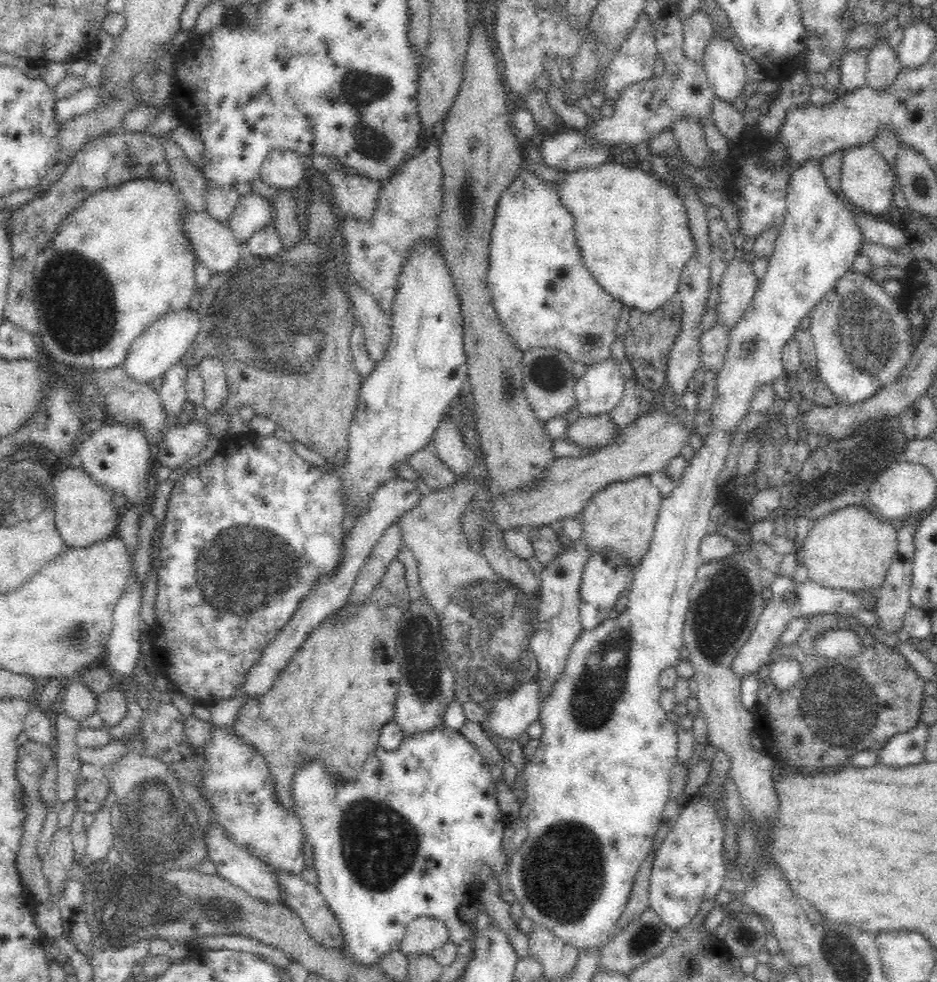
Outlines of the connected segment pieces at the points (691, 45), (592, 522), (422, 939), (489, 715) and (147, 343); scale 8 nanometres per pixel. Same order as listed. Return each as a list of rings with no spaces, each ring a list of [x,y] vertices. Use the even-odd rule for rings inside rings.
[[[696,12],[692,18],[684,22],[684,42],[682,52],[684,58],[694,62],[704,62],[706,46],[710,46],[714,38],[714,28],[704,12]]]
[[[638,476],[624,482],[612,482],[600,492],[596,492],[582,512],[584,540],[592,554],[614,552],[622,562],[638,568],[642,560],[650,554],[660,506],[664,494],[652,484],[650,476]]]
[[[416,918],[406,928],[406,936],[400,942],[400,950],[404,954],[418,952],[418,954],[432,954],[436,948],[446,944],[450,938],[450,932],[446,924],[438,918]]]
[[[538,674],[526,682],[526,686],[518,686],[518,690],[514,694],[510,694],[510,698],[500,698],[494,702],[494,706],[490,706],[488,710],[482,708],[478,702],[470,700],[464,704],[464,714],[470,722],[476,722],[478,726],[484,728],[486,736],[492,732],[494,738],[500,738],[500,740],[516,740],[520,738],[528,726],[540,718],[540,692],[538,692]]]
[[[188,306],[162,316],[154,326],[150,326],[150,330],[146,330],[146,334],[142,334],[130,346],[130,350],[126,354],[126,362],[122,364],[126,376],[130,376],[134,382],[142,382],[142,384],[150,384],[156,378],[164,376],[166,370],[170,370],[170,366],[174,366],[174,362],[184,358],[184,354],[190,348],[190,344],[194,342],[198,330],[200,330],[198,310],[190,312]]]

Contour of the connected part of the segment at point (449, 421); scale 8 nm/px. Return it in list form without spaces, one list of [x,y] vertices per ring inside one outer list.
[[[446,416],[440,422],[438,430],[434,432],[432,448],[436,456],[458,476],[458,480],[472,470],[476,452],[464,444],[458,428],[458,420],[454,416]]]

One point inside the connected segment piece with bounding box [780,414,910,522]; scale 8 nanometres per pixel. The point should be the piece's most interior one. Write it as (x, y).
(840, 472)

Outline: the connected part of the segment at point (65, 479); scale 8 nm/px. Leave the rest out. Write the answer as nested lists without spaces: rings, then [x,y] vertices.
[[[68,466],[60,470],[54,478],[54,512],[56,512],[56,528],[60,538],[64,540],[66,548],[88,548],[96,542],[110,538],[120,522],[118,508],[114,506],[112,490],[98,486],[98,482],[82,468],[82,466]]]

